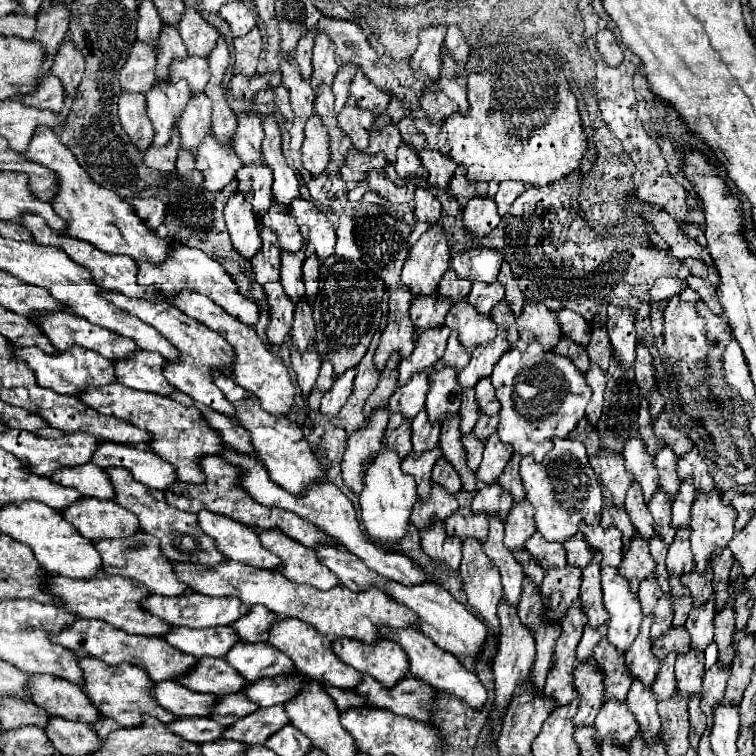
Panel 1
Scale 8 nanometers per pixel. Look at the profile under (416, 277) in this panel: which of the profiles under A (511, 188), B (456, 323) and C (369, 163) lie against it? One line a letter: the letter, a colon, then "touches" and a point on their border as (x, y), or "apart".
A: apart
B: apart
C: apart

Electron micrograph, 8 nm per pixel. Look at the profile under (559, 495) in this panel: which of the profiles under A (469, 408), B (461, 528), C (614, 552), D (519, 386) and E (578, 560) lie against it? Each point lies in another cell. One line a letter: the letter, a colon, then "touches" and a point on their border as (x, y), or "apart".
A: apart
B: apart
C: touches (587, 525)
D: touches (546, 453)
E: touches (570, 538)

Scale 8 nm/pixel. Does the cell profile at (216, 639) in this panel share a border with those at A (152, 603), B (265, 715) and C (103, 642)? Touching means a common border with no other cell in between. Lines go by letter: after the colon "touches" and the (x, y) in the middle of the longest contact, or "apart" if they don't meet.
A: touches (199, 629)
B: apart
C: touches (177, 648)

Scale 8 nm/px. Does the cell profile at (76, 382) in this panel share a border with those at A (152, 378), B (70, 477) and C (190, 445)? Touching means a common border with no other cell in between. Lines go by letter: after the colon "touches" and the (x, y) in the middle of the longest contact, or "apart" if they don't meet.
A: touches (113, 371)
B: apart
C: touches (94, 386)

